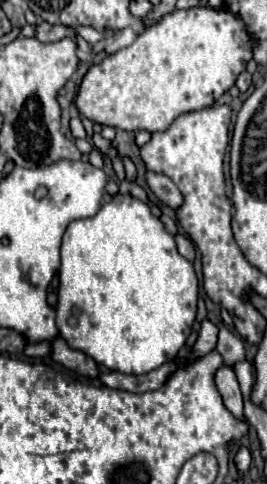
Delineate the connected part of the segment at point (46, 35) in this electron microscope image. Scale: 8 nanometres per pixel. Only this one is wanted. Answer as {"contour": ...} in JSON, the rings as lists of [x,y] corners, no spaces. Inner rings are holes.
{"contour":[[[42,21],[38,27],[36,27],[36,39],[38,41],[44,41],[44,43],[50,43],[50,41],[60,41],[64,37],[68,37],[74,29],[68,29],[64,25],[48,25],[46,21]]]}

